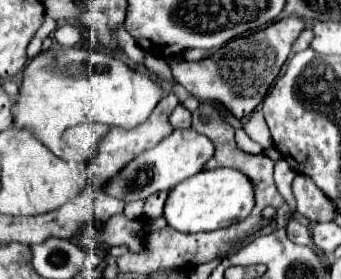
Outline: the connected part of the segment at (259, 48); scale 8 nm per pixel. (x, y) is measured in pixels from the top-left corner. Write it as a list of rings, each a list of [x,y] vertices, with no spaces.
[[[283,18],[267,28],[255,30],[247,36],[235,38],[227,42],[223,48],[213,52],[211,56],[199,60],[199,62],[187,62],[187,60],[171,60],[173,76],[181,86],[187,88],[187,92],[199,100],[209,100],[221,104],[233,118],[245,120],[265,98],[269,86],[279,76],[281,66],[285,64],[291,44],[305,28],[305,22],[301,18]]]

